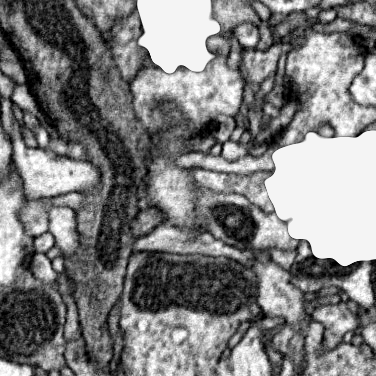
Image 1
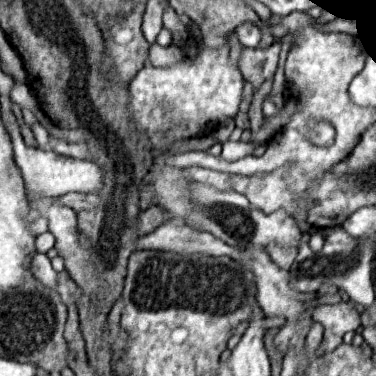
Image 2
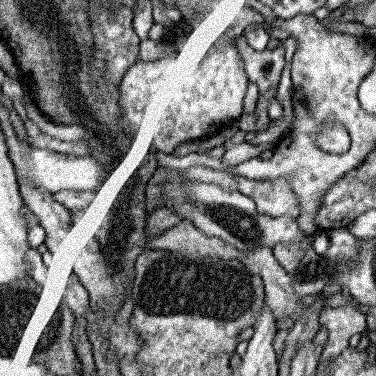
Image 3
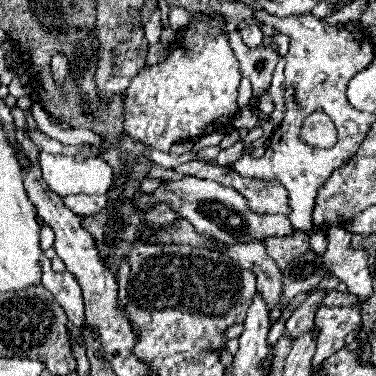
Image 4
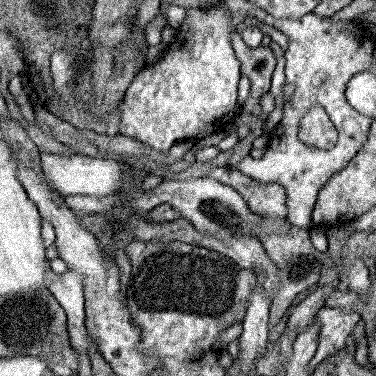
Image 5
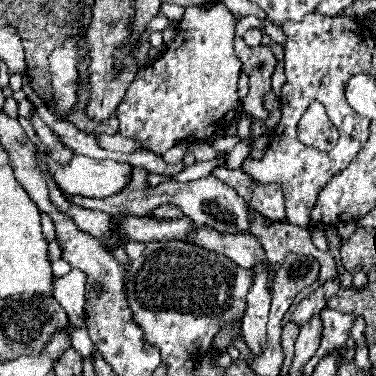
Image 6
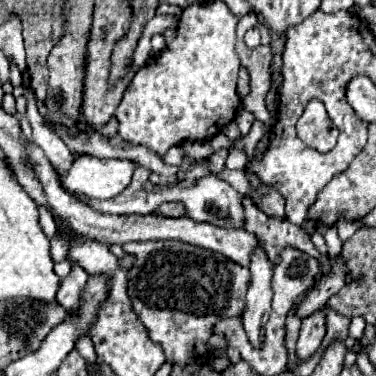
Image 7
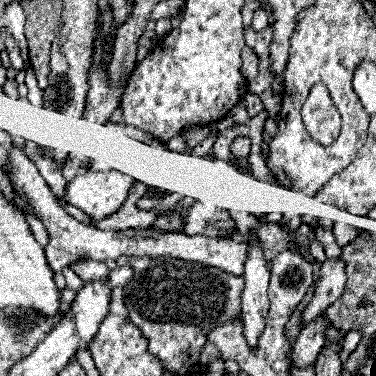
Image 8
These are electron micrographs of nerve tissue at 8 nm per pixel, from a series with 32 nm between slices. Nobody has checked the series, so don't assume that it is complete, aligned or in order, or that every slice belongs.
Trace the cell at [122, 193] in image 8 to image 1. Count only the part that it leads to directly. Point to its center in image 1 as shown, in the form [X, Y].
[45, 175]

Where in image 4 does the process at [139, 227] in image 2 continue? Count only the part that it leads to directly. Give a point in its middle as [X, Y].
[162, 215]

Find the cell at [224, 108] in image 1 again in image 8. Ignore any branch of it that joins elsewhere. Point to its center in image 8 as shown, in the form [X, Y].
[193, 78]

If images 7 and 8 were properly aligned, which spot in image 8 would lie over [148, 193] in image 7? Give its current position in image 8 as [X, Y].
[142, 209]

